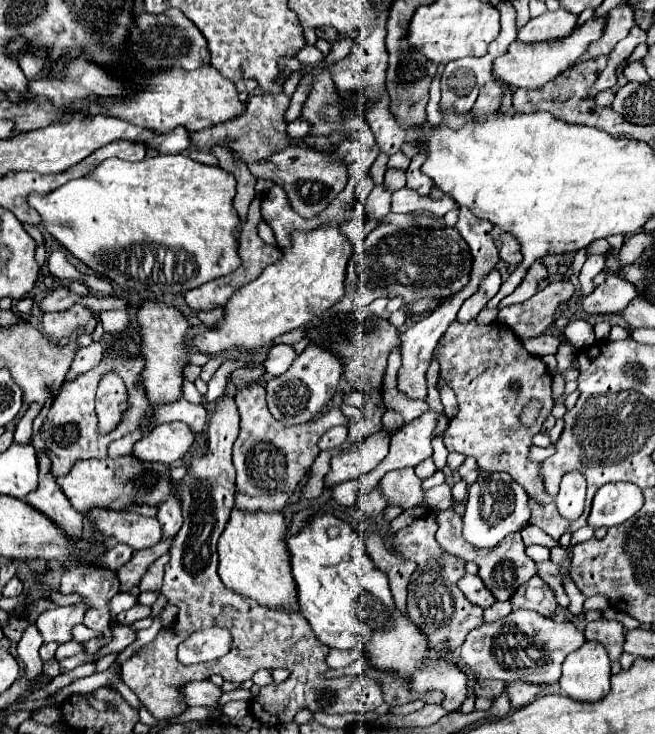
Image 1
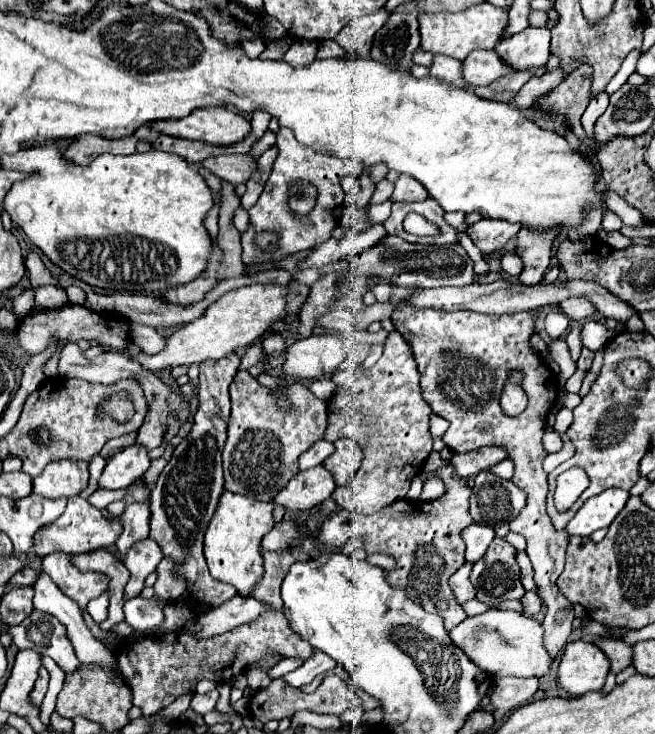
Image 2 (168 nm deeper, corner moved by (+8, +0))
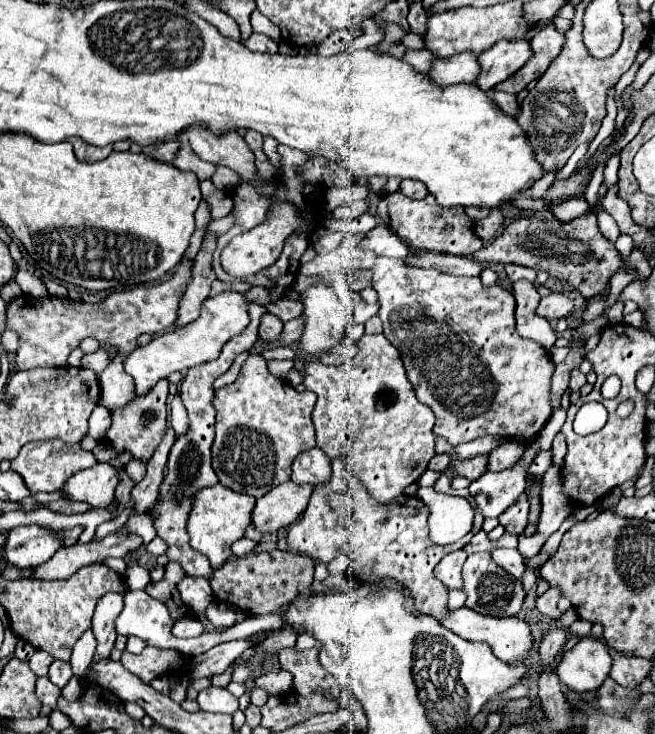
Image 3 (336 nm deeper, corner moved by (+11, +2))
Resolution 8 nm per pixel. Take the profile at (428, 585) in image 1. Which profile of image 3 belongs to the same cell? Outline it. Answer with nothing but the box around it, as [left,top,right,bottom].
[288,457,484,621]

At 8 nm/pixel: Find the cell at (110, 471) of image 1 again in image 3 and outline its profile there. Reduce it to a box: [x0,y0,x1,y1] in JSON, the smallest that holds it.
[12,441,96,493]

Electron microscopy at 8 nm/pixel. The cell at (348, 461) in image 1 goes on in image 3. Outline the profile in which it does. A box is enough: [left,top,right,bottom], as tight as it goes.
[252,481,312,535]

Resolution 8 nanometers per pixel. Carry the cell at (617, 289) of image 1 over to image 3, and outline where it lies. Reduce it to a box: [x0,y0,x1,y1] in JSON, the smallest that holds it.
[536,293,574,319]

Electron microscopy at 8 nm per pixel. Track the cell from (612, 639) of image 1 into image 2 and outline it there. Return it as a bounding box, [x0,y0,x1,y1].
[597,639,633,673]

